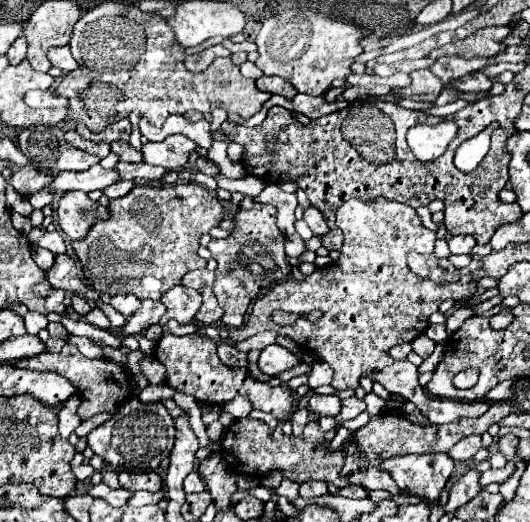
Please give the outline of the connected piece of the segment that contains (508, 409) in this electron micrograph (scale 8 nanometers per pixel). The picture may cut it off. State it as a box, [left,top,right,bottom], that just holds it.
[341,402,513,494]

